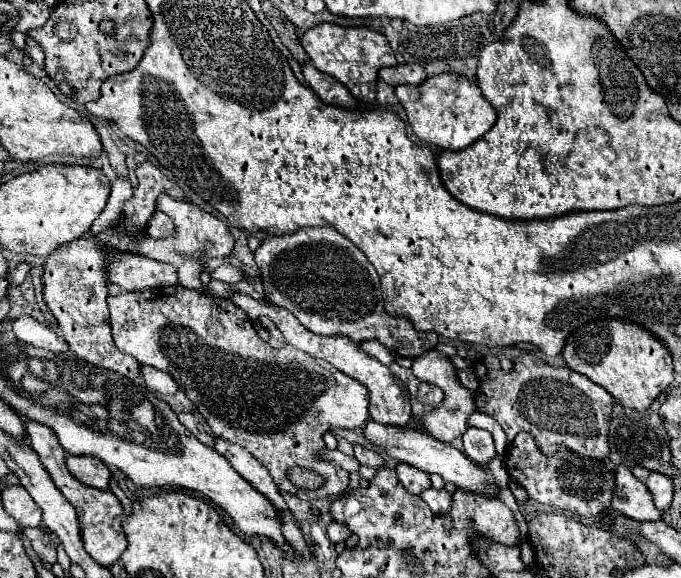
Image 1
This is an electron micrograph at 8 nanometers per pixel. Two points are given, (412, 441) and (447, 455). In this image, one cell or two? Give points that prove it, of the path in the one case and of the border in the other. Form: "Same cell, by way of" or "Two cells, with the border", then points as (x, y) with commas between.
Same cell, by way of (414, 443)

